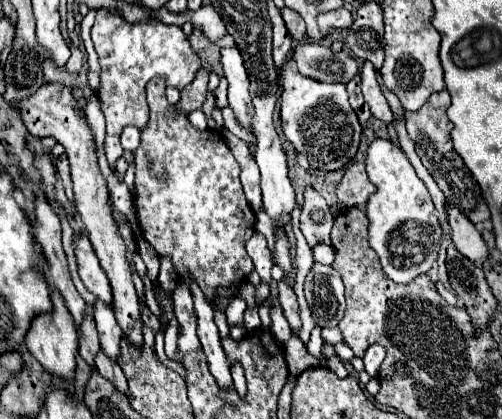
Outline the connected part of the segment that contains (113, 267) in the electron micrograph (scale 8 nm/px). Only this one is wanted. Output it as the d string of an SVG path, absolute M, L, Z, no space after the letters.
M44 83L32 97L22 99L20 103L20 115L24 119L26 129L36 135L36 137L54 137L58 143L66 147L66 155L70 161L70 175L74 183L74 203L76 203L76 213L82 219L82 225L86 229L86 235L100 259L100 267L108 275L110 287L112 287L112 297L114 297L114 313L116 319L124 331L124 335L136 345L142 345L142 319L140 319L140 305L138 305L138 295L132 283L132 271L130 263L126 259L126 247L120 237L118 225L112 217L112 201L110 201L110 191L106 187L106 179L98 169L98 159L96 159L96 145L94 145L94 135L86 123L86 115L78 105L78 99L74 97L72 89L60 83Z

